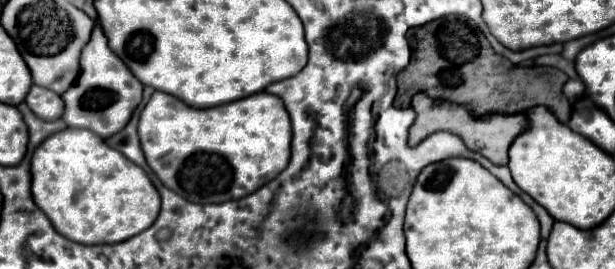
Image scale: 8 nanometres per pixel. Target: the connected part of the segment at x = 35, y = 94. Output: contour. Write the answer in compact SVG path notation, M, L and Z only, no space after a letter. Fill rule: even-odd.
M37 85L31 87L31 91L25 97L25 103L37 117L41 117L45 121L61 119L63 111L65 111L65 103L61 101L61 95L49 91L49 89L41 89Z

